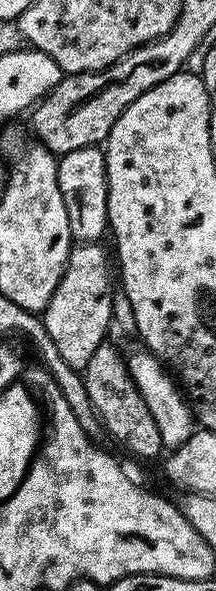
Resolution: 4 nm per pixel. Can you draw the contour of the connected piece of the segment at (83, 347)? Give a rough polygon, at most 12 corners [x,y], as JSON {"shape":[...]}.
{"shape":[[102,242],[71,247],[41,313],[60,358],[88,366],[115,319]]}

